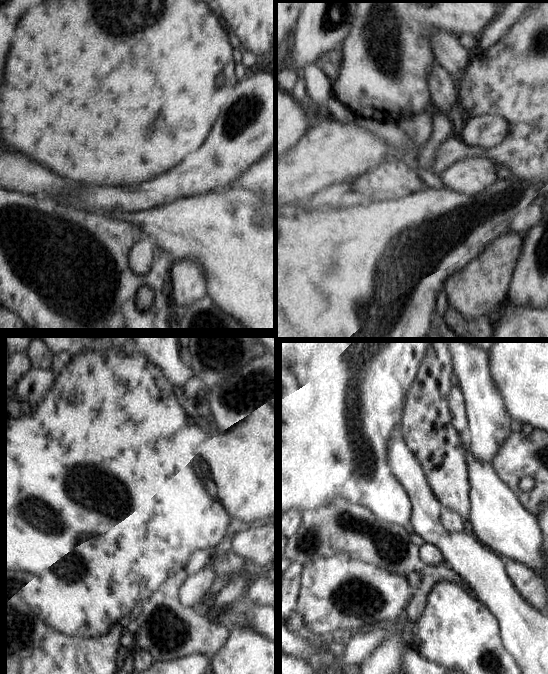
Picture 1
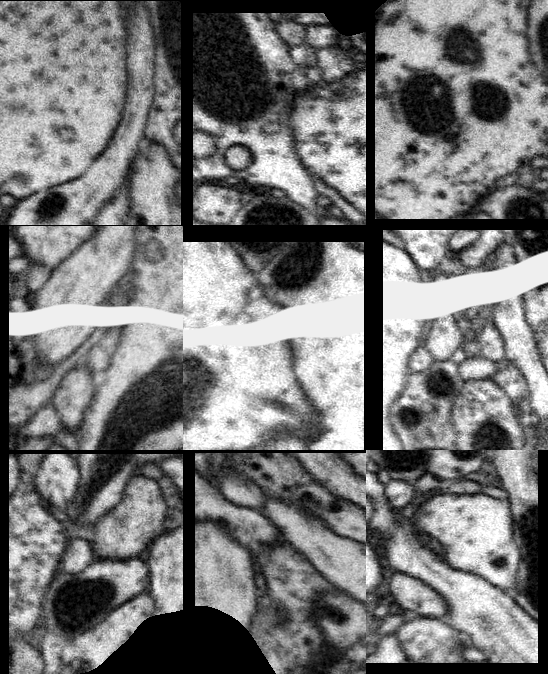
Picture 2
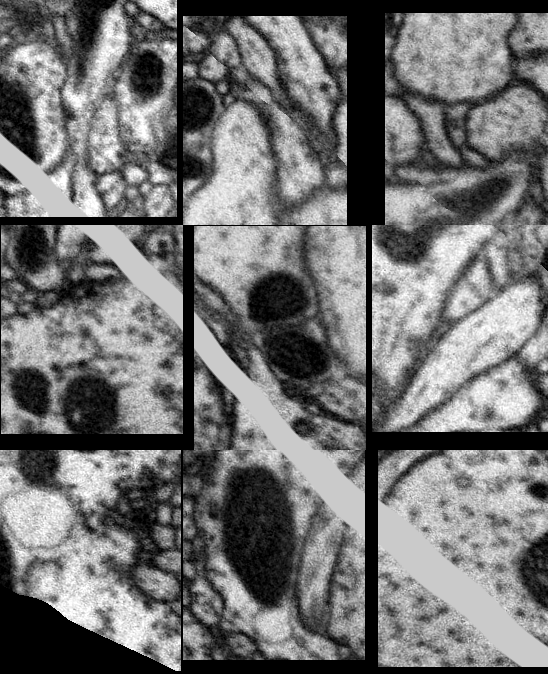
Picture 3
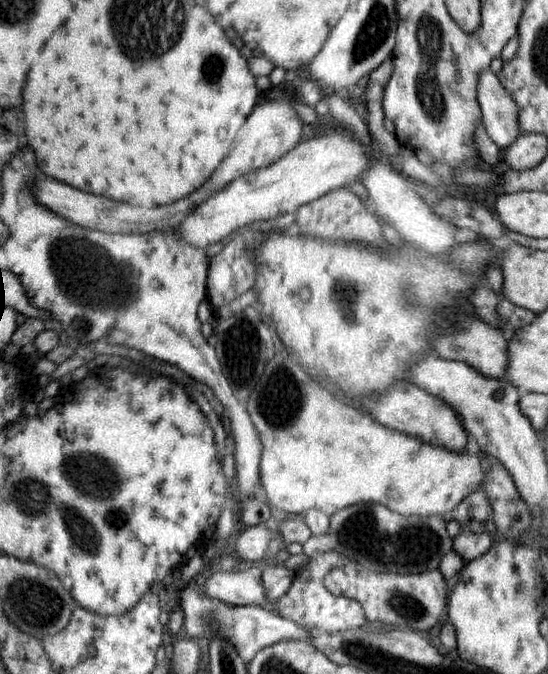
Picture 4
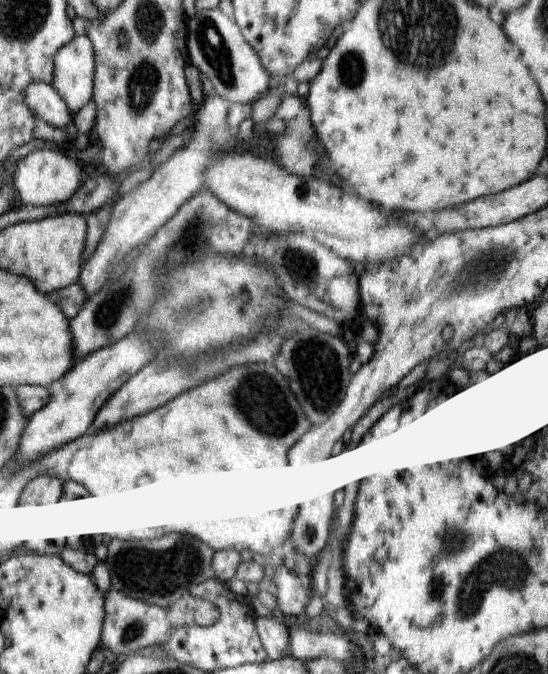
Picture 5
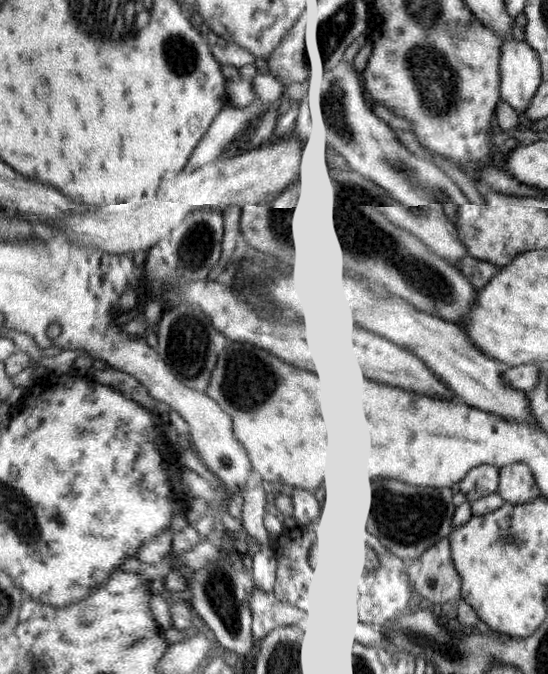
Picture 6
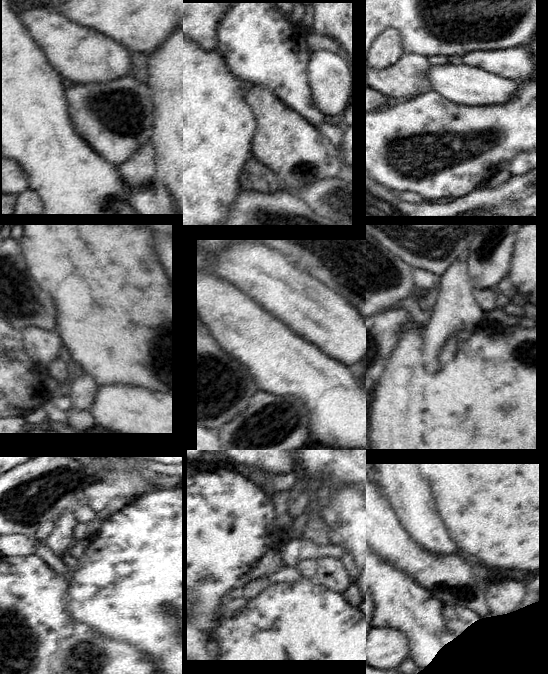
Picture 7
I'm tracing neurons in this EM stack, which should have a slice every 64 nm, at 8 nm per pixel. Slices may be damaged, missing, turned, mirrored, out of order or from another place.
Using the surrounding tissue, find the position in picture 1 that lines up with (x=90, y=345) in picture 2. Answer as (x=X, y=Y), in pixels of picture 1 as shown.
(x=351, y=184)

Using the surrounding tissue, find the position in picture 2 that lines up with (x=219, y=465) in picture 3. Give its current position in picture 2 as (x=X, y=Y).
(x=281, y=104)

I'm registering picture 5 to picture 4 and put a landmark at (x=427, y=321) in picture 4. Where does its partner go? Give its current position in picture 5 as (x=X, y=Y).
(x=124, y=311)

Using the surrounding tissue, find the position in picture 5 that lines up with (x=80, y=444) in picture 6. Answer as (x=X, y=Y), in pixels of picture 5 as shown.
(x=423, y=511)

